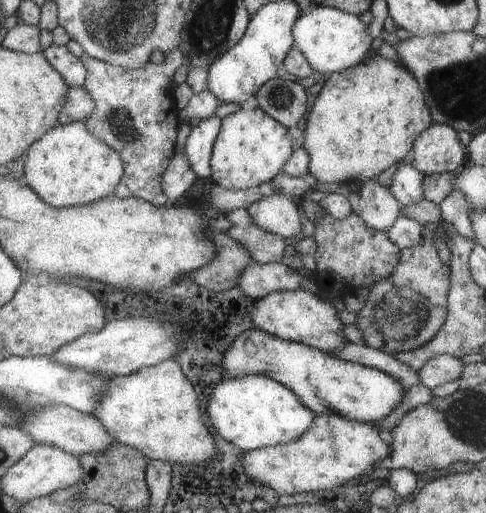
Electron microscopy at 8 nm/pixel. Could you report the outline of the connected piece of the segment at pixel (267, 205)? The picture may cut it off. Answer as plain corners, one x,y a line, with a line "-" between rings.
271,195
252,202
246,211
259,228
283,239
291,238
301,230
298,202
283,195

